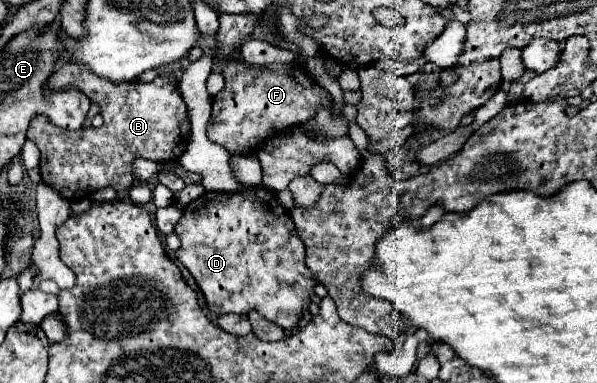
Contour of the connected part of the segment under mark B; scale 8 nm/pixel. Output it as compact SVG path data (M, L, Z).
M63 63L57 67L57 71L49 77L47 89L49 91L63 91L69 87L77 87L81 93L91 97L91 103L99 107L103 113L103 125L101 127L83 127L79 131L61 131L61 127L53 125L45 115L35 115L27 139L35 141L41 151L41 177L43 183L53 187L61 193L67 201L77 201L87 197L87 193L93 193L103 187L113 187L115 191L125 191L133 185L131 165L135 159L151 159L155 163L167 163L175 161L183 155L189 139L189 119L187 119L187 107L183 107L183 99L179 99L177 85L167 81L165 77L157 77L151 83L141 81L129 81L129 83L107 83L107 79L91 79L87 71L79 71L79 67L71 63Z

